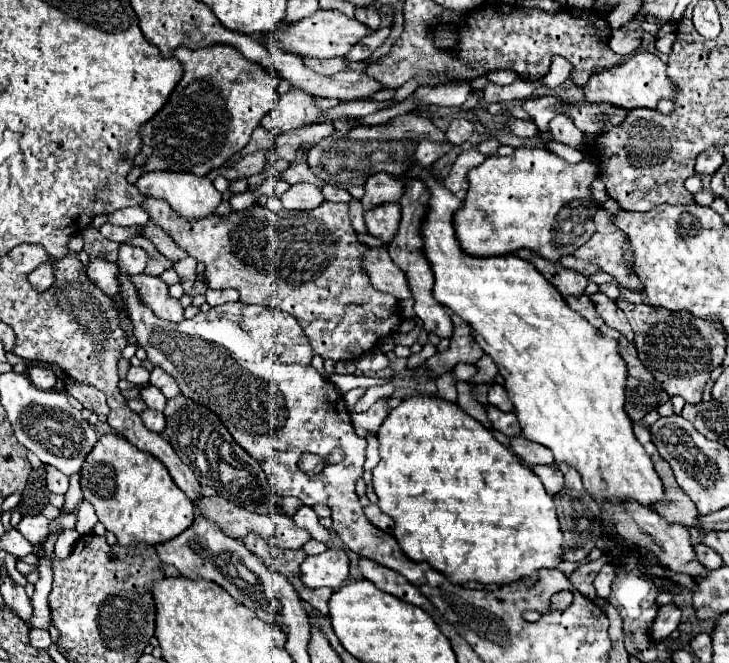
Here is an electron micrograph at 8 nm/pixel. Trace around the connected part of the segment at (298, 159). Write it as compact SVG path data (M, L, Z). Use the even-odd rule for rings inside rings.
M299 146L295 152L295 160L283 170L283 180L289 184L297 184L297 182L311 182L315 186L323 186L325 182L319 180L307 166L305 156L303 156L303 148Z

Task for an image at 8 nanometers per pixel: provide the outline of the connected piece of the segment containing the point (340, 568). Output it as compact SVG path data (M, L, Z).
M327 548L323 554L307 556L301 564L301 580L309 588L341 588L349 578L349 558L343 550Z

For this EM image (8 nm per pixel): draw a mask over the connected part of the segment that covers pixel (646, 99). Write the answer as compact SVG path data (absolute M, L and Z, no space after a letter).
M637 52L629 60L619 66L611 66L593 74L585 84L585 100L587 102L609 102L613 106L633 110L633 108L651 108L655 110L659 100L673 100L677 96L677 86L673 86L667 76L665 62L651 52Z

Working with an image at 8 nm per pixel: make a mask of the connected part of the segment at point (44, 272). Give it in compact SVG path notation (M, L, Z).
M43 264L43 266L39 266L33 274L29 274L29 282L33 284L33 288L35 290L39 290L39 292L43 292L43 290L47 290L51 284L53 284L53 270L51 270L51 266L47 266L47 264Z

